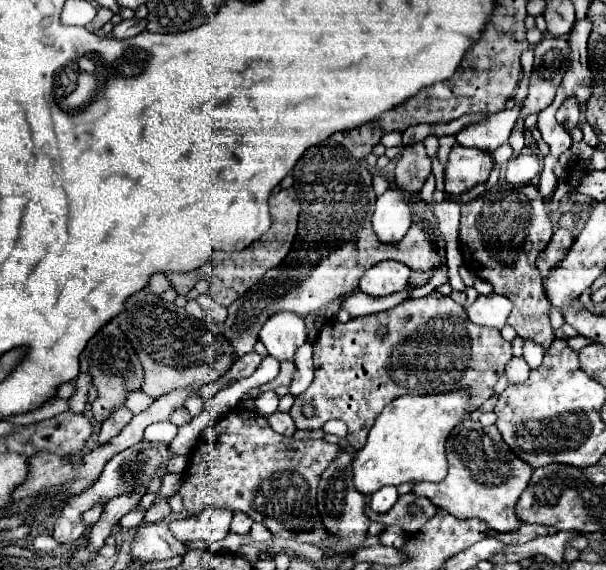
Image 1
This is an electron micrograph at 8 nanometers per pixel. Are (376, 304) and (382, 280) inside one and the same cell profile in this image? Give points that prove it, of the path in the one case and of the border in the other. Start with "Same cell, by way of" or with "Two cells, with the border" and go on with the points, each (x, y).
Two cells, with the border (358, 290), (370, 296), (384, 297), (400, 292), (400, 290), (405, 288), (405, 285), (409, 284)

